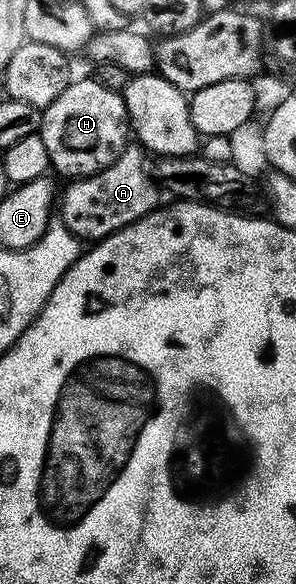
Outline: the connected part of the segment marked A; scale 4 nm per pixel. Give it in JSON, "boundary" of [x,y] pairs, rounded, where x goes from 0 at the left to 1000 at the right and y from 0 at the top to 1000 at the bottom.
{"boundary":[[[432,247],[422,248],[416,260],[351,291],[334,291],[324,298],[287,305],[233,310],[216,334],[206,330],[196,339],[199,378],[253,408],[297,418],[321,418],[338,409],[368,408],[385,397],[453,384],[470,373],[490,373],[497,366],[510,366],[544,351],[541,332],[547,334],[547,325],[507,289],[507,277],[500,284],[500,276],[507,276],[503,265],[470,248]]]}

